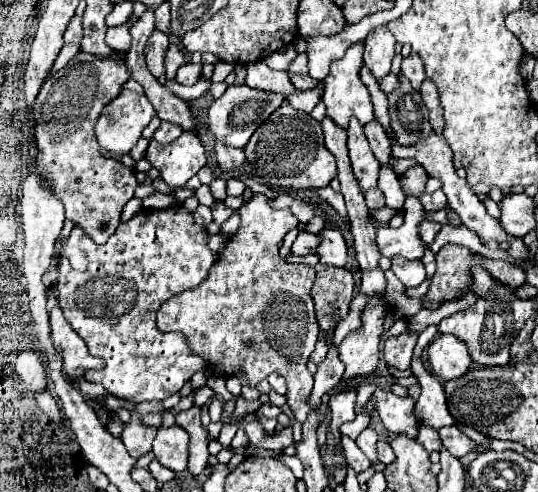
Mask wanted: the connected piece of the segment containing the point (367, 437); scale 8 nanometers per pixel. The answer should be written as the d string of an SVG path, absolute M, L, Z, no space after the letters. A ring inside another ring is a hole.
M368 426L366 430L362 430L360 432L360 436L356 438L356 444L360 446L360 450L372 460L372 466L378 462L378 452L376 452L376 440L378 440L378 436L376 436L376 432Z

